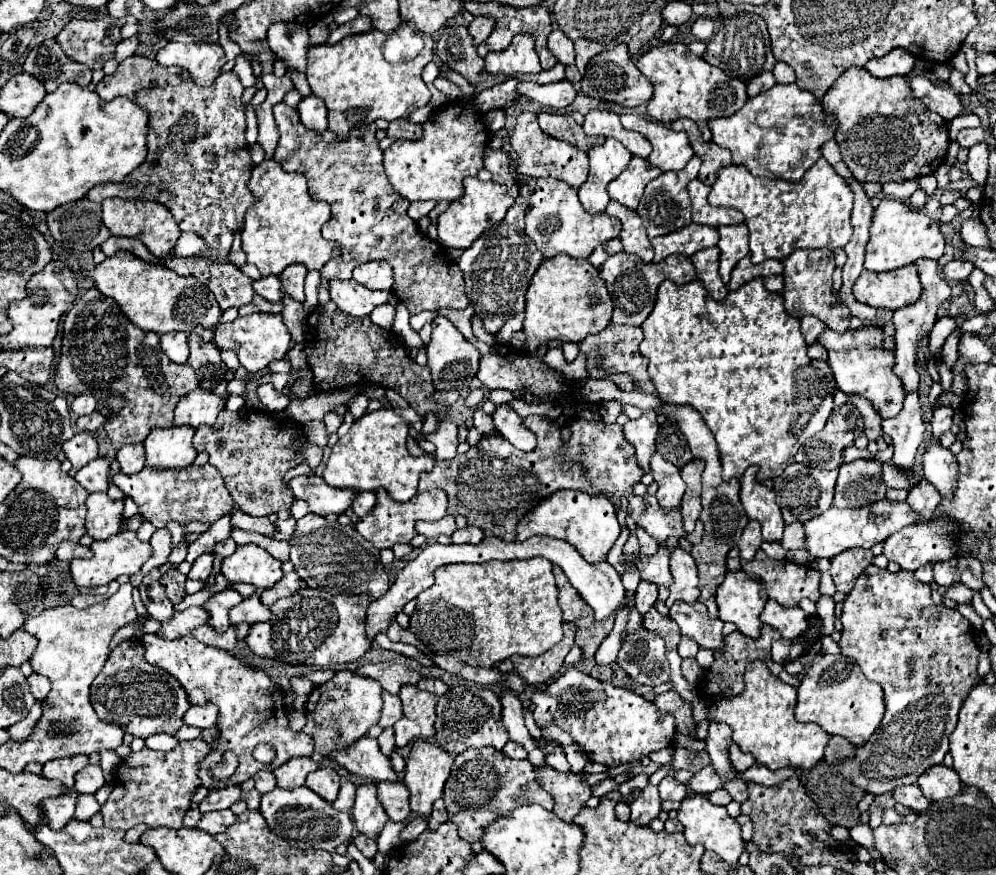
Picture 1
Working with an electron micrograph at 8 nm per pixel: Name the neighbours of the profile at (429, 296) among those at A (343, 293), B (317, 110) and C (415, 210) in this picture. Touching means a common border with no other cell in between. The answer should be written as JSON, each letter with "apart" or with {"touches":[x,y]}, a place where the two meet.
{"A":{"touches":[340,279]},"B":{"touches":[308,127]},"C":{"touches":[409,215]}}

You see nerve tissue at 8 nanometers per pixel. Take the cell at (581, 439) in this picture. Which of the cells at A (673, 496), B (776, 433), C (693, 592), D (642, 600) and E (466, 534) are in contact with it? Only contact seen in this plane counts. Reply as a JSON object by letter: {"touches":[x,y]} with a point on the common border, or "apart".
{"A":{"touches":[662,506]},"B":"apart","C":{"touches":[669,568]},"D":{"touches":[650,581]},"E":{"touches":[476,526]}}

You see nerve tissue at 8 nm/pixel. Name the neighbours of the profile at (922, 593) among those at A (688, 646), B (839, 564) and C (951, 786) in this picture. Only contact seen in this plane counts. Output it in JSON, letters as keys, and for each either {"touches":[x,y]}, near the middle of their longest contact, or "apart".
{"A":"apart","B":{"touches":[858,576]},"C":{"touches":[927,769]}}

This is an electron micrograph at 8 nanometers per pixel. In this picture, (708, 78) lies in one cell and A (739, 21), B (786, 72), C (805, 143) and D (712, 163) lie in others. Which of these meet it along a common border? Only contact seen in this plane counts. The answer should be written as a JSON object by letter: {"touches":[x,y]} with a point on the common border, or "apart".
{"A":{"touches":[722,71]},"B":"apart","C":{"touches":[731,115]},"D":{"touches":[690,119]}}

